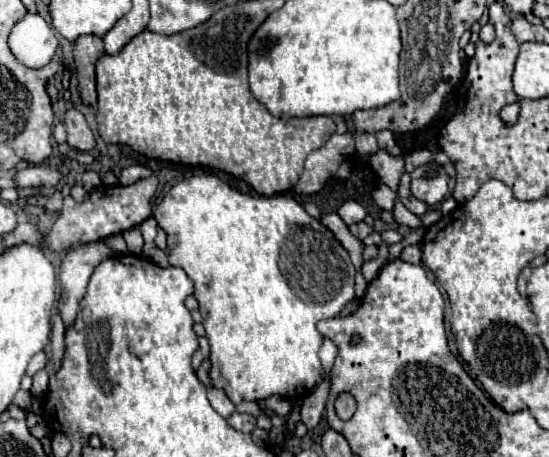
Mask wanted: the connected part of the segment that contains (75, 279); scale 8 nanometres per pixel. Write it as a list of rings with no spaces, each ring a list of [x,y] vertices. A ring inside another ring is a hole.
[[[89,242],[71,248],[63,258],[59,272],[59,280],[61,280],[59,312],[65,328],[71,328],[77,318],[79,302],[83,300],[89,276],[93,274],[95,266],[107,260],[111,254],[113,250],[105,246],[105,242]]]

